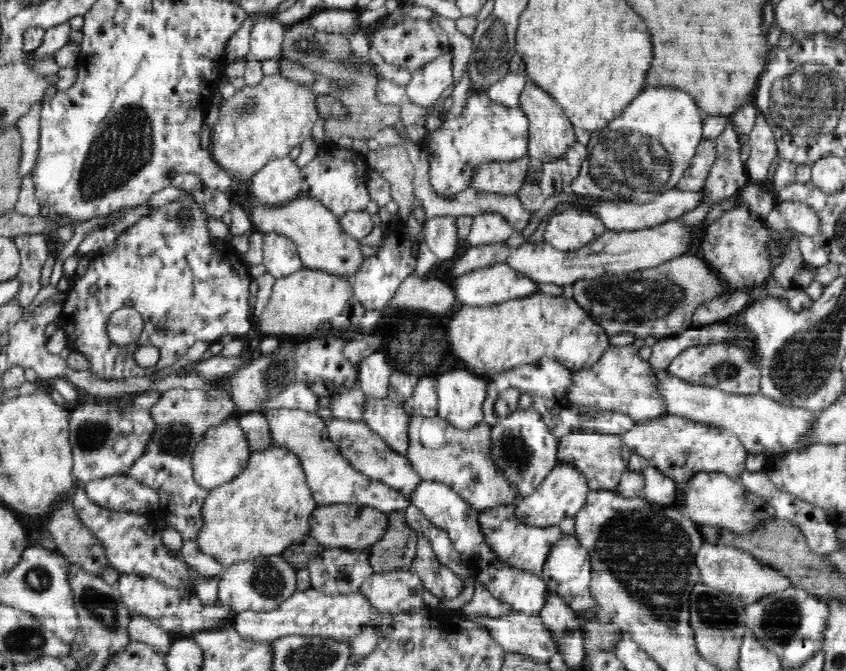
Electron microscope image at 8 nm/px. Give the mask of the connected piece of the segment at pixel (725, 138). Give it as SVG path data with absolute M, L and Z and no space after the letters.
M733 119L713 141L716 156L700 190L703 192L702 204L730 199L750 183L745 165L740 160L741 144Z

